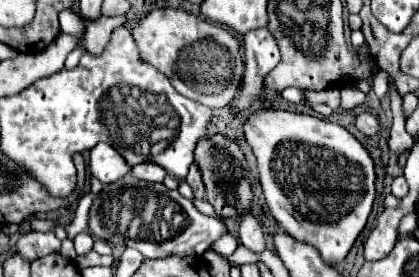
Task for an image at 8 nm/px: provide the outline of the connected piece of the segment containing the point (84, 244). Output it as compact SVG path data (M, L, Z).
M78 233L74 239L74 247L78 255L84 255L86 251L90 251L94 245L94 239L90 237L90 233Z

